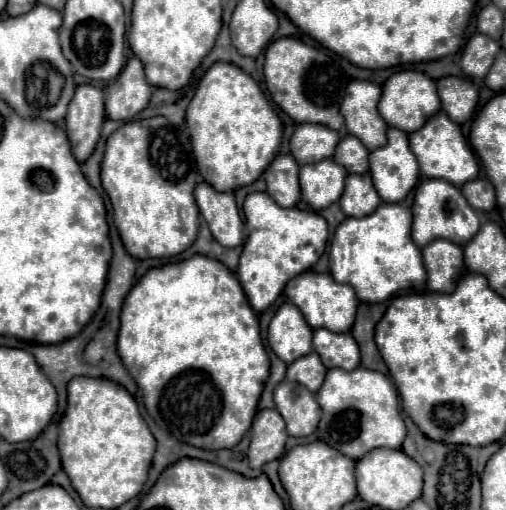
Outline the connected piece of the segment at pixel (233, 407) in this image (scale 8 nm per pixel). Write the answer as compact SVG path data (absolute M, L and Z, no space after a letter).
M193 255L187 261L147 271L123 303L117 347L145 395L149 415L175 439L201 449L231 449L251 427L271 363L261 341L257 313L251 309L239 279L221 261Z

